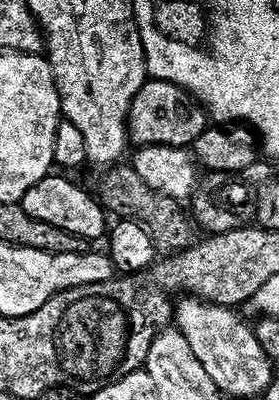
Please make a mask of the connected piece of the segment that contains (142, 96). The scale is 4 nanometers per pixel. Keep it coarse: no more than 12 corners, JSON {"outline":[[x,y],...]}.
{"outline":[[149,80],[127,117],[132,147],[194,147],[209,115],[186,90]]}

